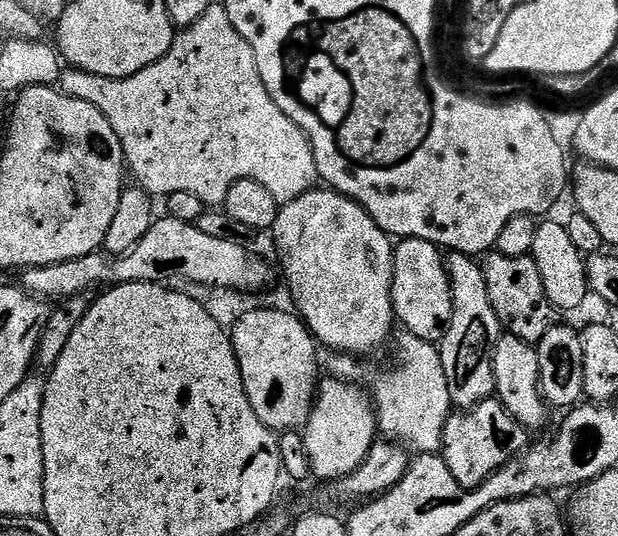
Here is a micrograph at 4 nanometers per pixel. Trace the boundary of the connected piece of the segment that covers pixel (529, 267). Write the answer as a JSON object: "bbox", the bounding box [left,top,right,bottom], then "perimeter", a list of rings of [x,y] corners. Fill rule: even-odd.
{"bbox":[482,251,554,341],"perimeter":[[[492,251],[483,258],[482,270],[488,298],[501,326],[522,341],[540,341],[549,325],[553,324],[554,306],[548,302],[548,296],[542,287],[542,275],[538,275],[538,267],[531,255],[507,257],[498,251]]]}

